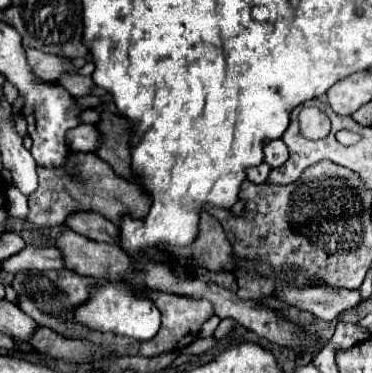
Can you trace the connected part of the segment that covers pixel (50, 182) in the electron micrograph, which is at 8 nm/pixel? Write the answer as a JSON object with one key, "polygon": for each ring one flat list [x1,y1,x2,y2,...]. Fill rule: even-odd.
{"polygon":[[71,152,65,160,65,166,47,168,37,166,39,174,39,188,27,198,29,214,23,222,33,228,55,228,63,226,65,216,77,210,95,210,101,212,111,222,119,222,123,214,131,214,133,218,141,218,149,212,149,196,133,182,117,176,107,162,97,158,91,152]]}

